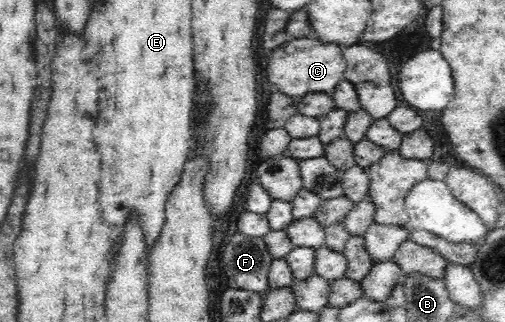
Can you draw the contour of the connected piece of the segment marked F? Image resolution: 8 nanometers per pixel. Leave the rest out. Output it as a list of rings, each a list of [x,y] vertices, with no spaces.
[[[239,232],[221,248],[223,272],[229,279],[229,286],[261,295],[269,291],[269,270],[273,259],[263,238]]]

